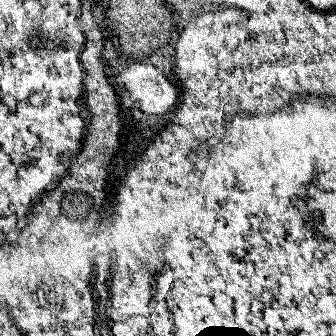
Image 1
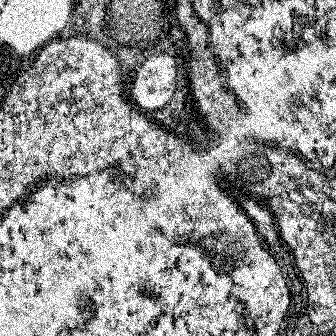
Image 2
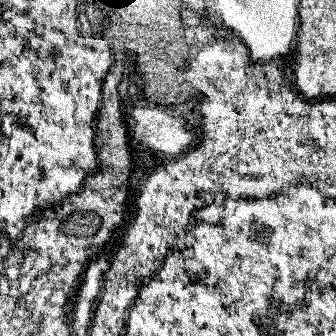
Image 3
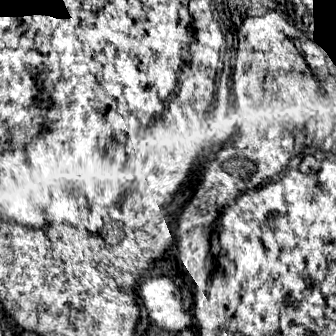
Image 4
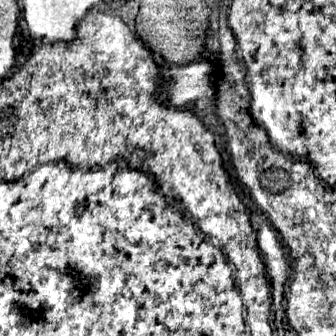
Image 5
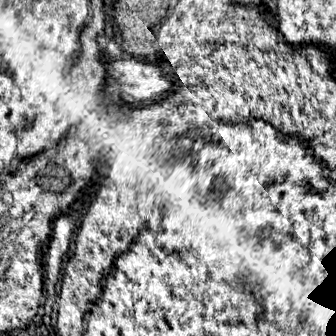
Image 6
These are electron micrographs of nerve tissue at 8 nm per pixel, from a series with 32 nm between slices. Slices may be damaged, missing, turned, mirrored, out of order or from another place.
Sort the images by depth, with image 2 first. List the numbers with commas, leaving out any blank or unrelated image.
2, 1, 4, 6, 3, 5

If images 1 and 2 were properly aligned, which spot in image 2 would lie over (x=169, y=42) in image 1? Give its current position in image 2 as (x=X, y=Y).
(x=121, y=47)

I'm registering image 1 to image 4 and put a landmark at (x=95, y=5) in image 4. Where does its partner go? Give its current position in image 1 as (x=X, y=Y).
(x=265, y=297)

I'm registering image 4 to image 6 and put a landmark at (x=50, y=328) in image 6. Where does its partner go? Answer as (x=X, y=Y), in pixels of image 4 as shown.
(x=226, y=22)

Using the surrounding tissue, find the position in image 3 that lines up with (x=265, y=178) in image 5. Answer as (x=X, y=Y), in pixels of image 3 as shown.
(x=92, y=220)

